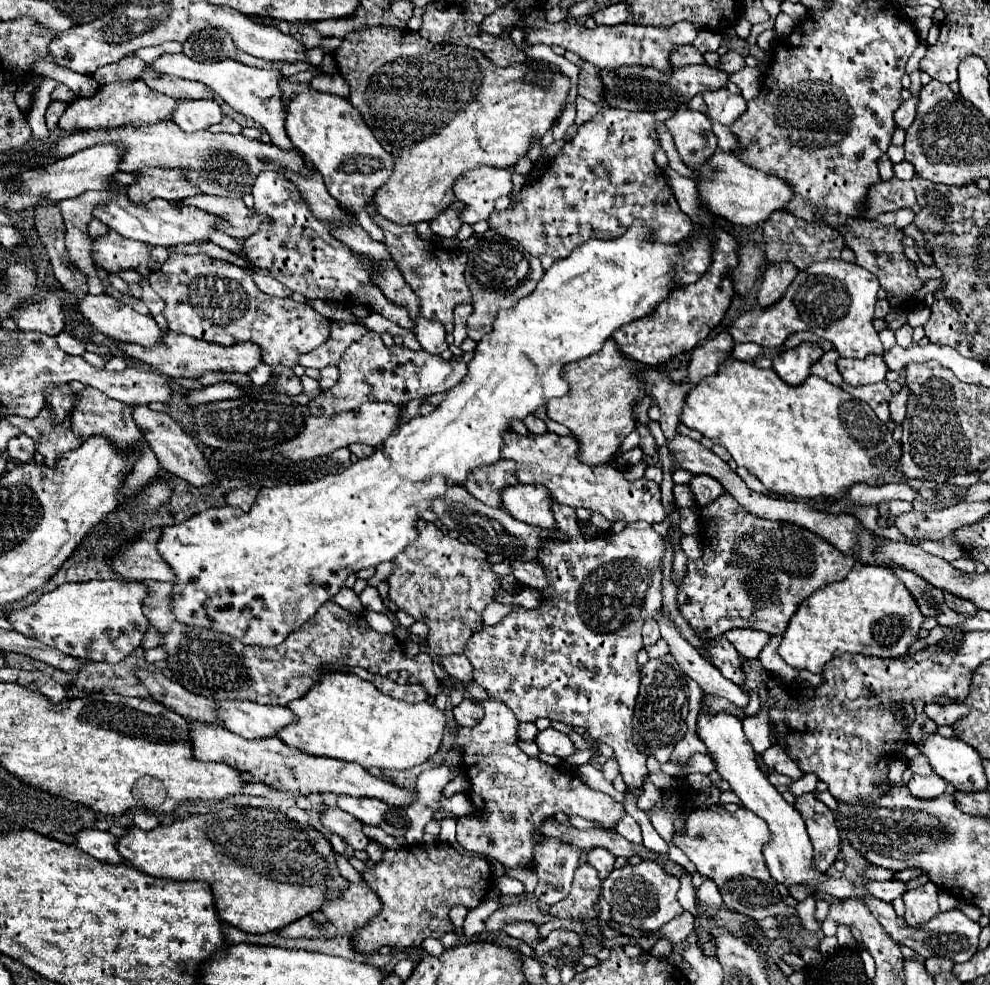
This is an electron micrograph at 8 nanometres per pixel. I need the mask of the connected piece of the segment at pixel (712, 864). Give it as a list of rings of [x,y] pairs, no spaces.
[[[702,807],[686,817],[684,833],[676,833],[672,837],[672,843],[686,853],[686,857],[696,865],[698,873],[718,885],[724,905],[728,909],[758,921],[778,913],[796,913],[794,907],[782,903],[776,883],[766,869],[766,863],[762,859],[762,847],[766,839],[770,839],[766,821],[762,821],[752,811],[740,807],[738,811],[728,813],[726,809],[714,811]]]

